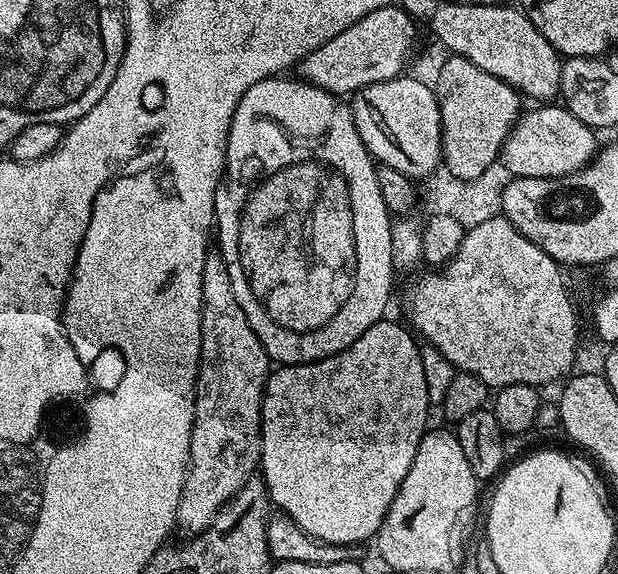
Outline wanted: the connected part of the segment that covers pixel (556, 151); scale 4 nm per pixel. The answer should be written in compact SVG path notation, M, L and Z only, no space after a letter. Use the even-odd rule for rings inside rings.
M535 105L532 111L524 110L515 122L501 152L501 167L508 171L508 176L524 179L525 177L561 177L581 169L591 162L597 154L595 147L596 132L586 127L580 119L573 117L566 106Z

